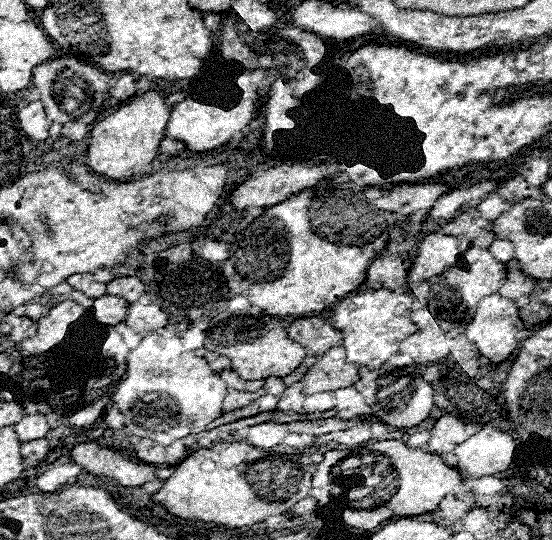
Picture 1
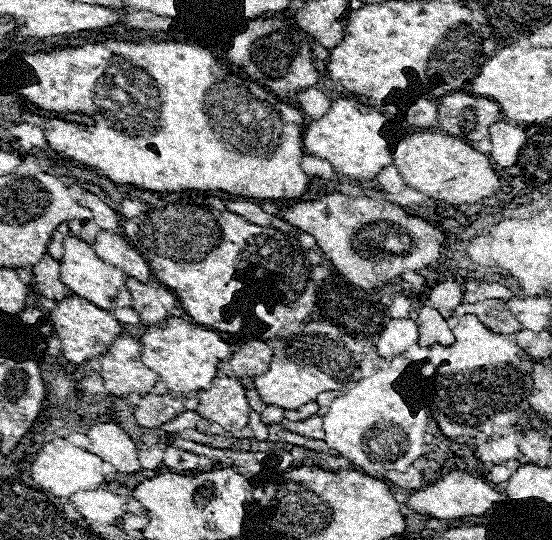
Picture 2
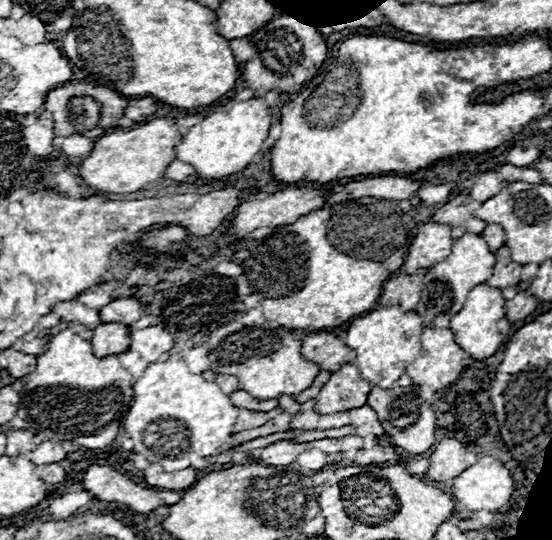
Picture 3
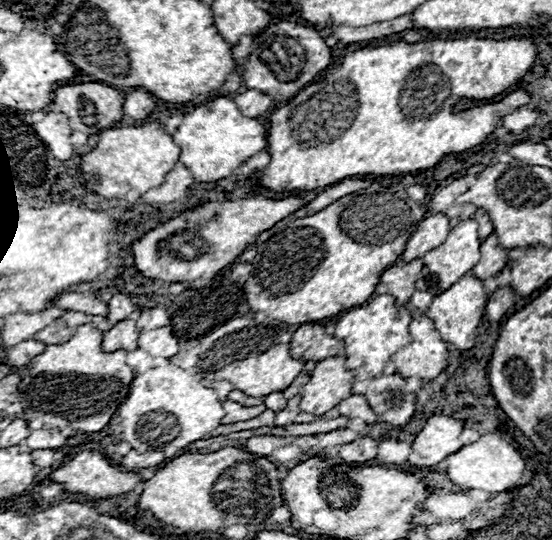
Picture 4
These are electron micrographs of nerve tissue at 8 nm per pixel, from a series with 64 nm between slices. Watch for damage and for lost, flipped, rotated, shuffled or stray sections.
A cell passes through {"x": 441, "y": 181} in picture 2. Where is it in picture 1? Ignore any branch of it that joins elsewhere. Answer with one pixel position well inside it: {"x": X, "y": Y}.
{"x": 124, "y": 144}

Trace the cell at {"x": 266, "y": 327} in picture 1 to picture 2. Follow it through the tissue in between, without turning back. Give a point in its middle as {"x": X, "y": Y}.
{"x": 286, "y": 384}

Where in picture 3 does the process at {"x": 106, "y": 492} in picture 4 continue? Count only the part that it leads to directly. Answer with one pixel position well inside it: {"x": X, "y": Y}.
{"x": 107, "y": 486}

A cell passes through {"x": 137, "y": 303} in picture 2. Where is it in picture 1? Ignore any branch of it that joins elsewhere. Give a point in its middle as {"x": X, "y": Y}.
{"x": 390, "y": 273}

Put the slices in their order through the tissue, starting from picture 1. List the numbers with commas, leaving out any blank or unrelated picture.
1, 3, 4, 2

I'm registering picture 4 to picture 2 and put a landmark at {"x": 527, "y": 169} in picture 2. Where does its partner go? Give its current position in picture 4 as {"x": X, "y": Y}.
{"x": 36, "y": 163}

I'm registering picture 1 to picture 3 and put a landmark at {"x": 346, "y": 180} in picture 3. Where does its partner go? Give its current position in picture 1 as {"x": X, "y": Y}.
{"x": 330, "y": 163}

